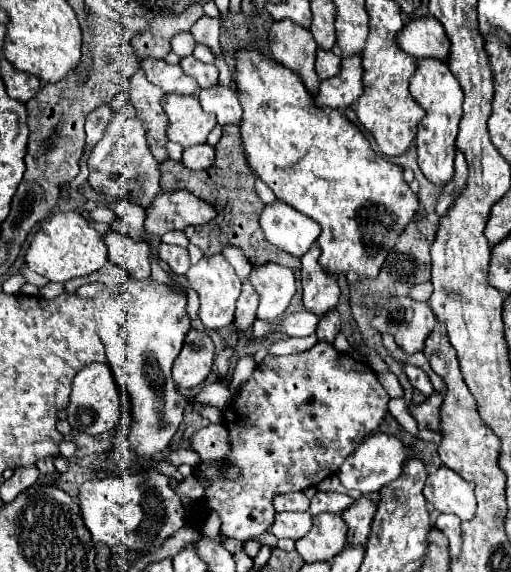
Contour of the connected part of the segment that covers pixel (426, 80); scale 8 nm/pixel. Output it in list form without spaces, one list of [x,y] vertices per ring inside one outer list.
[[[425,58],[419,62],[419,68],[409,82],[409,92],[419,102],[419,106],[425,110],[425,118],[419,122],[417,140],[415,140],[419,168],[431,182],[443,188],[447,182],[451,182],[451,174],[455,174],[453,158],[455,158],[457,124],[461,120],[463,90],[445,62],[435,60],[435,58]]]

